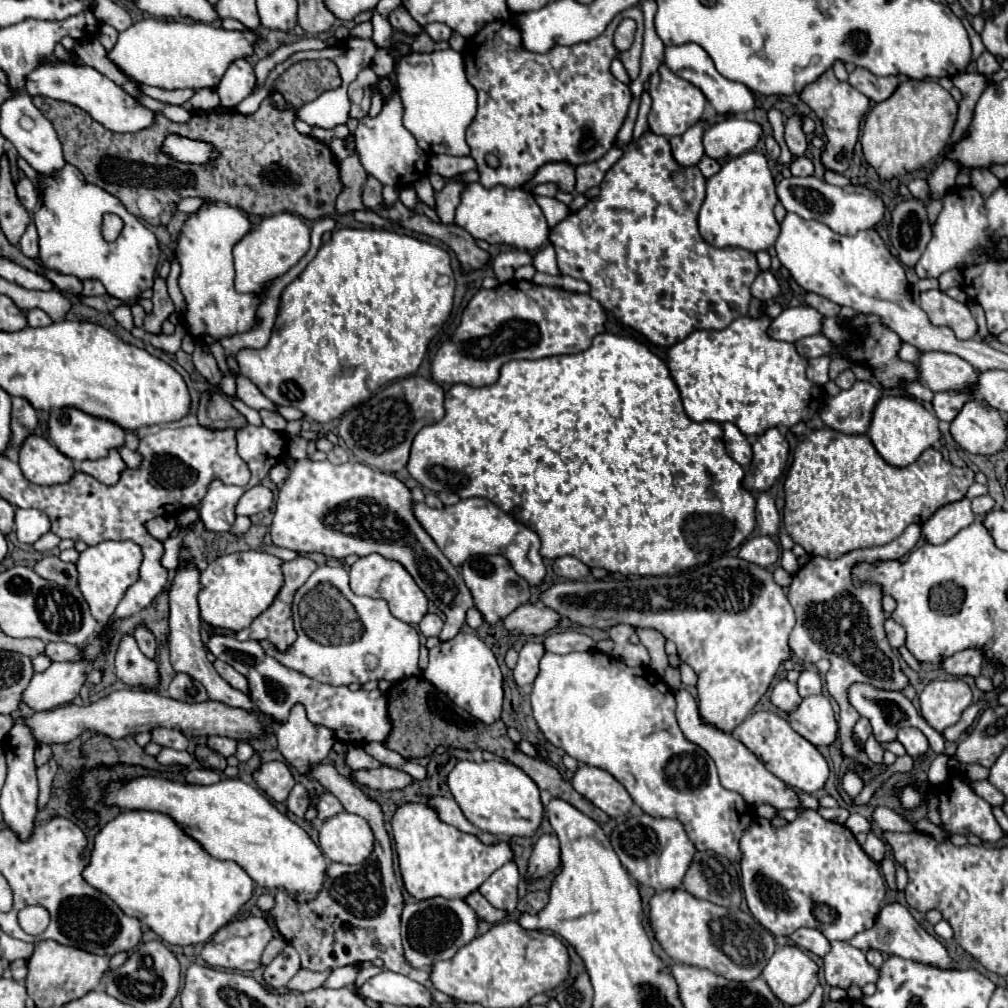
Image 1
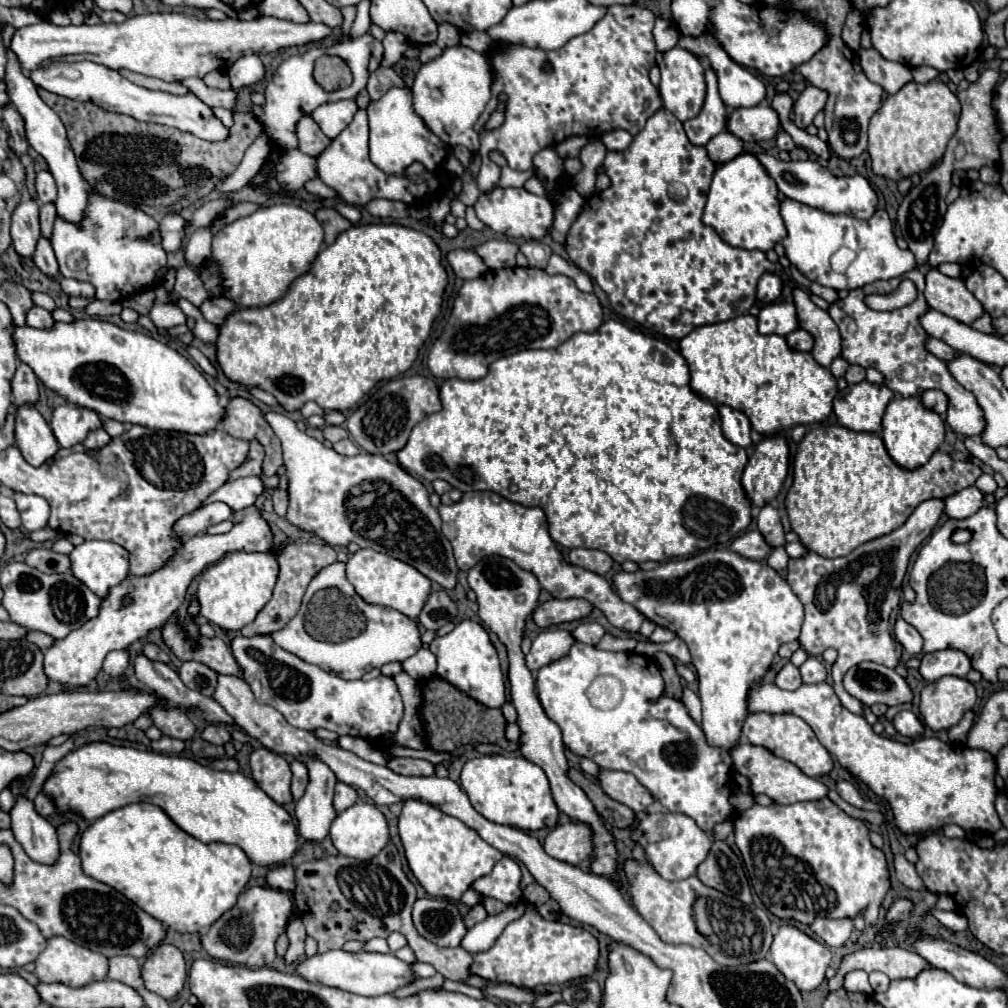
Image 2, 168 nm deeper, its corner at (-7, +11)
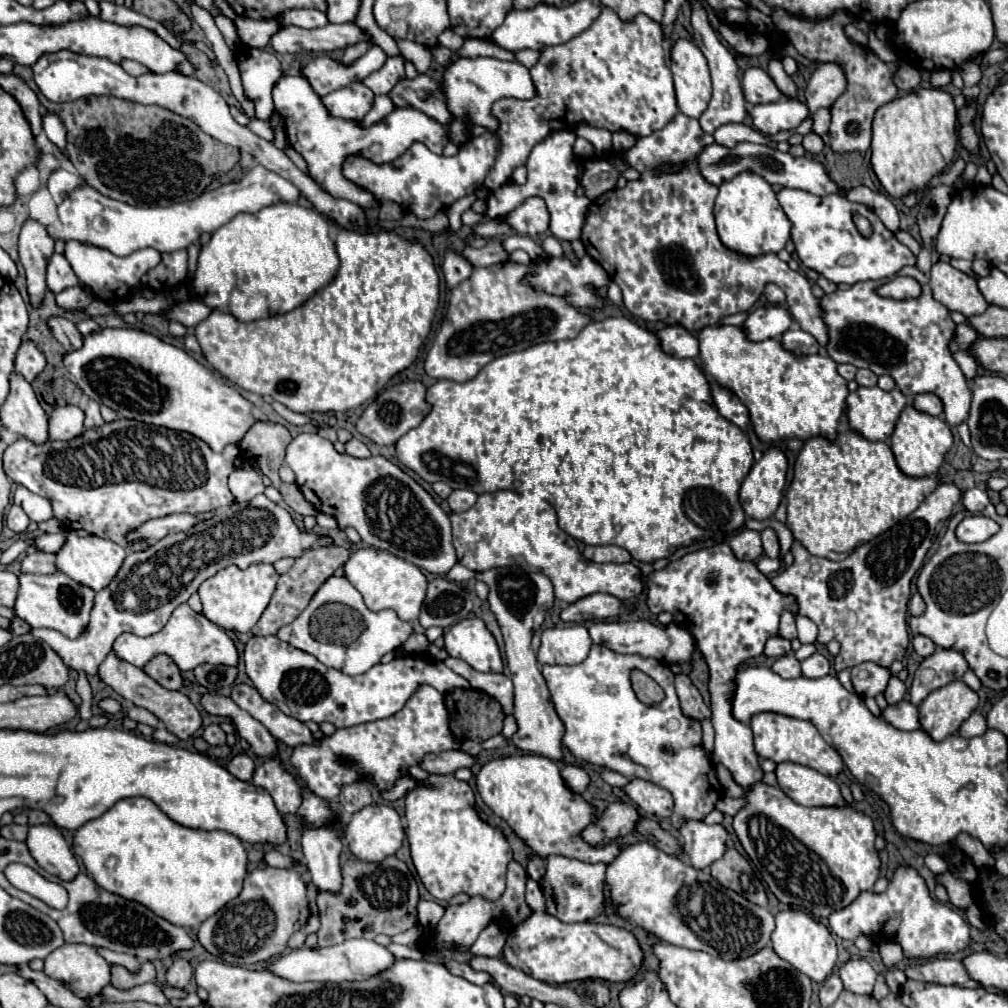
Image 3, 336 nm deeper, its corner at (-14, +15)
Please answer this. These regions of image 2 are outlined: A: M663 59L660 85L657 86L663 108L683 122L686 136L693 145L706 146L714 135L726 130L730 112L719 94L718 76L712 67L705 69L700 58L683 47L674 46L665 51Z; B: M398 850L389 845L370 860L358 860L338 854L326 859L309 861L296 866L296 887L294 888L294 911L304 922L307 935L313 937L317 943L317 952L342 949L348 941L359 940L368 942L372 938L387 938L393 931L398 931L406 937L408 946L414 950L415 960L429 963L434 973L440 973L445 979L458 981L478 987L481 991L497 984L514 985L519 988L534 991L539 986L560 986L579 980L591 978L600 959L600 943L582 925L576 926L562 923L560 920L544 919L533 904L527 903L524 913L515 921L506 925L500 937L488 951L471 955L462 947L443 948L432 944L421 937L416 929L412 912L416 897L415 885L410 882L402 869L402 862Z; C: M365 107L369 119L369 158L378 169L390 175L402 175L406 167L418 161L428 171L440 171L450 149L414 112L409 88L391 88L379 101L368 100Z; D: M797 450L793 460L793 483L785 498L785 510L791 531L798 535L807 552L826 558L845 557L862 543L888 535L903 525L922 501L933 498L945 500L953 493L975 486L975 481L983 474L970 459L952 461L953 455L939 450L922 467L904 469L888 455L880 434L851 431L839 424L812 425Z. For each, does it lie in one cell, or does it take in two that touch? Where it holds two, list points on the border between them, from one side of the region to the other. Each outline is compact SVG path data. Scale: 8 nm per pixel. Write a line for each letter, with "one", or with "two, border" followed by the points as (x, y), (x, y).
A: two, border (705, 69), (706, 92), (703, 105), (692, 118), (682, 121)
B: two, border (473, 955), (470, 969), (475, 974), (491, 979), (496, 984)
C: one
D: one

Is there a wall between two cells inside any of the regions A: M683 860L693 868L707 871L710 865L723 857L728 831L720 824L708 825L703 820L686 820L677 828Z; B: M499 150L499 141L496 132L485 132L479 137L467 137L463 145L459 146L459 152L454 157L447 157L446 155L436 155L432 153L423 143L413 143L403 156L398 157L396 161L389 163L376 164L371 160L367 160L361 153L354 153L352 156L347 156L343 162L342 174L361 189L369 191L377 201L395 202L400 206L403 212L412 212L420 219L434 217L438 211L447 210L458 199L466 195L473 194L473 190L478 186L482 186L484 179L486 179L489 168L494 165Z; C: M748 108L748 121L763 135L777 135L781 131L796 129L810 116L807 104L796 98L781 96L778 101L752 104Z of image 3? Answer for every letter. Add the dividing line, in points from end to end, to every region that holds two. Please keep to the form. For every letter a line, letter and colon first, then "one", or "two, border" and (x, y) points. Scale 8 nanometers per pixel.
A: one
B: one
C: one

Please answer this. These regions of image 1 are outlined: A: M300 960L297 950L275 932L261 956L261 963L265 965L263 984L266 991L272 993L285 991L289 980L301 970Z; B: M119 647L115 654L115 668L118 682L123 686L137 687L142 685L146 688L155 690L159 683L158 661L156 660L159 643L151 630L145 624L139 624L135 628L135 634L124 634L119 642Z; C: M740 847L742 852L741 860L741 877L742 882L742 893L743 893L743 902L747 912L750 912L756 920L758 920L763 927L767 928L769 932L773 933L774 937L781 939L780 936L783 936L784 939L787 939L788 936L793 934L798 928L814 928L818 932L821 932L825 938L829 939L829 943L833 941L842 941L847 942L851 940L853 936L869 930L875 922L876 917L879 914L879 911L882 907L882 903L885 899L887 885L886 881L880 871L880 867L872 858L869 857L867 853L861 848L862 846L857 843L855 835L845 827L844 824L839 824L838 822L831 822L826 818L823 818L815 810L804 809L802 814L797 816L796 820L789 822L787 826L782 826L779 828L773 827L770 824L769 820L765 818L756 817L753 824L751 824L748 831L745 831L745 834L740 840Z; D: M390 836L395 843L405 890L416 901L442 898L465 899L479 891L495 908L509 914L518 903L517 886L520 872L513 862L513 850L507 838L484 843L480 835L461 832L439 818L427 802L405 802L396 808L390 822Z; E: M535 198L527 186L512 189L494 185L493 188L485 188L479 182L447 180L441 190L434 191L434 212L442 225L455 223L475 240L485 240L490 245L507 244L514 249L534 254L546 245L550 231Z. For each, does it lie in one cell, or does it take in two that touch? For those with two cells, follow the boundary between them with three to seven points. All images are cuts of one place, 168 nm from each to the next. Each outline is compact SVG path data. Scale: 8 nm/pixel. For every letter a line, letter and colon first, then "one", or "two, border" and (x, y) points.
A: two, border (287, 943), (277, 955), (265, 965)
B: two, border (133, 635), (138, 647), (146, 655), (155, 659)
C: one
D: two, border (511, 861), (501, 865), (478, 888), (479, 890)
E: two, border (462, 183), (459, 199), (454, 210), (454, 222)

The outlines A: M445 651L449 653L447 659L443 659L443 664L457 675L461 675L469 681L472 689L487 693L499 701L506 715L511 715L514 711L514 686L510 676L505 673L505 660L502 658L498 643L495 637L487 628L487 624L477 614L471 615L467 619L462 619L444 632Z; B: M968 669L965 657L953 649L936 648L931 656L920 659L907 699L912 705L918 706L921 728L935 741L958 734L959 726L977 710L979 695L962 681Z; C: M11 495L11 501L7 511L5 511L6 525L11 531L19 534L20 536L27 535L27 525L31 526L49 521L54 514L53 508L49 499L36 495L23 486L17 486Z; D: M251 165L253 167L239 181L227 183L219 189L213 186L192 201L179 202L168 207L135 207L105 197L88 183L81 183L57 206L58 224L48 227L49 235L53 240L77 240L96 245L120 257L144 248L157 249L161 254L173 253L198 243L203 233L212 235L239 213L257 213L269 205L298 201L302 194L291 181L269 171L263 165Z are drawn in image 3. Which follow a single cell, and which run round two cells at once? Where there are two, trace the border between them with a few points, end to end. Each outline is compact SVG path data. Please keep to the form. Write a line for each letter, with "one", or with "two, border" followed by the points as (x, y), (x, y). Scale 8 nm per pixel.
A: two, border (449, 656), (460, 658), (481, 672), (500, 672), (503, 674)
B: two, border (961, 680), (950, 680), (935, 688), (917, 705)
C: two, border (12, 504), (17, 504), (32, 523)
D: one

